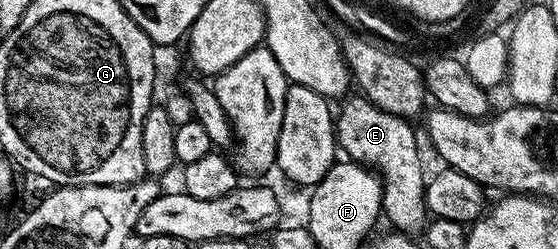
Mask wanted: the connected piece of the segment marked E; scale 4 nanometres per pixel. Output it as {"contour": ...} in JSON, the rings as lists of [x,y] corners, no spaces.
{"contour":[[[360,93],[340,100],[335,111],[337,145],[350,160],[360,161],[375,169],[381,181],[381,205],[384,218],[394,223],[401,233],[420,232],[427,223],[425,185],[427,171],[421,168],[421,151],[417,148],[417,135],[413,123],[395,113],[379,109]]]}

